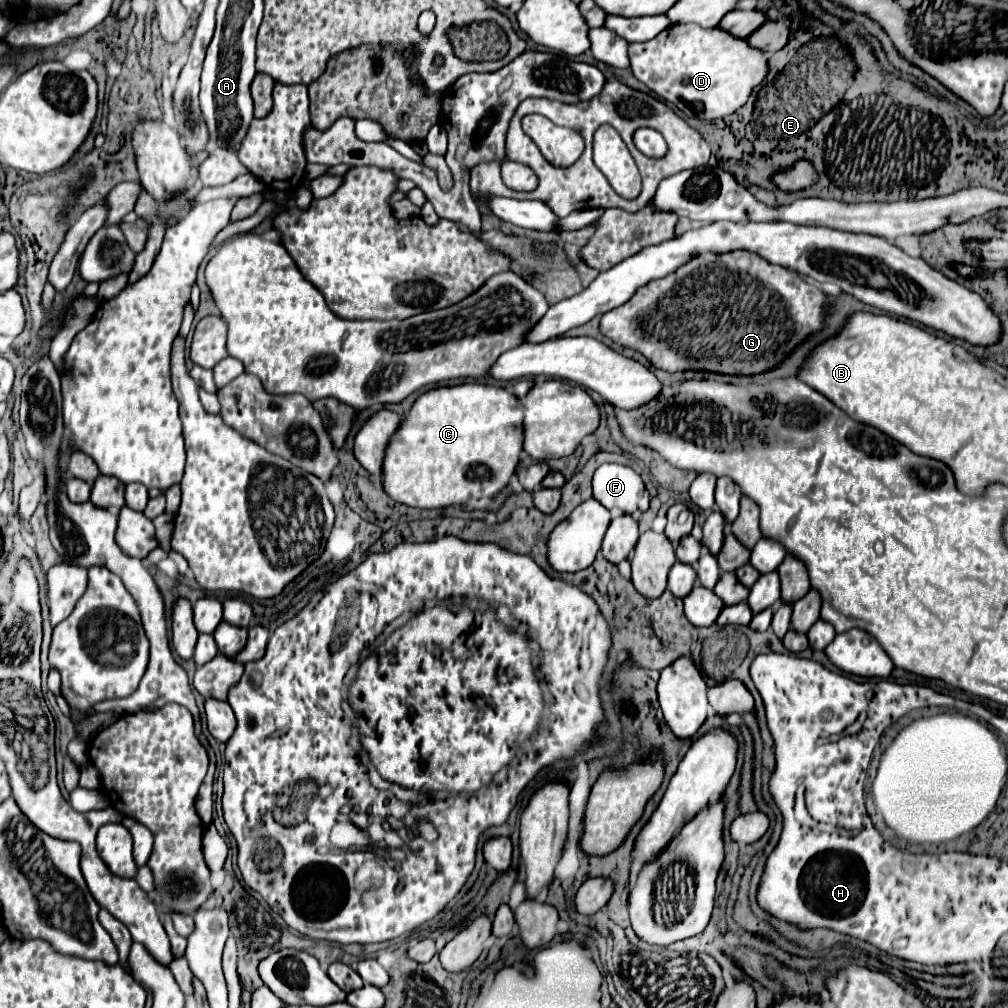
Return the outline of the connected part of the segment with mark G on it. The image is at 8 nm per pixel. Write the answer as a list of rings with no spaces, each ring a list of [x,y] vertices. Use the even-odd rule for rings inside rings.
[[[706,252],[706,254],[692,258],[688,264],[684,264],[684,268],[680,268],[680,272],[674,272],[672,276],[666,276],[664,280],[654,280],[652,284],[640,288],[626,304],[606,312],[600,320],[600,330],[602,330],[602,334],[612,338],[614,342],[628,346],[628,348],[634,348],[640,354],[644,354],[652,362],[652,366],[668,370],[668,372],[680,372],[680,370],[692,368],[692,370],[710,370],[710,372],[724,372],[724,374],[758,374],[758,372],[764,372],[764,370],[776,366],[798,342],[802,342],[810,332],[814,332],[822,326],[824,304],[826,304],[826,294],[820,288],[804,282],[796,272],[790,272],[788,268],[770,264],[764,258],[750,254],[750,252],[728,252],[728,254]]]

